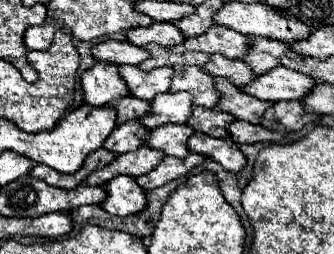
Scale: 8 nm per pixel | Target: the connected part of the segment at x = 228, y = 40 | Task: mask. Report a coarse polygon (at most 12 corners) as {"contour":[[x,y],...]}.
{"contour":[[224,26],[186,38],[170,52],[200,50],[226,58],[244,58],[252,46]]}

